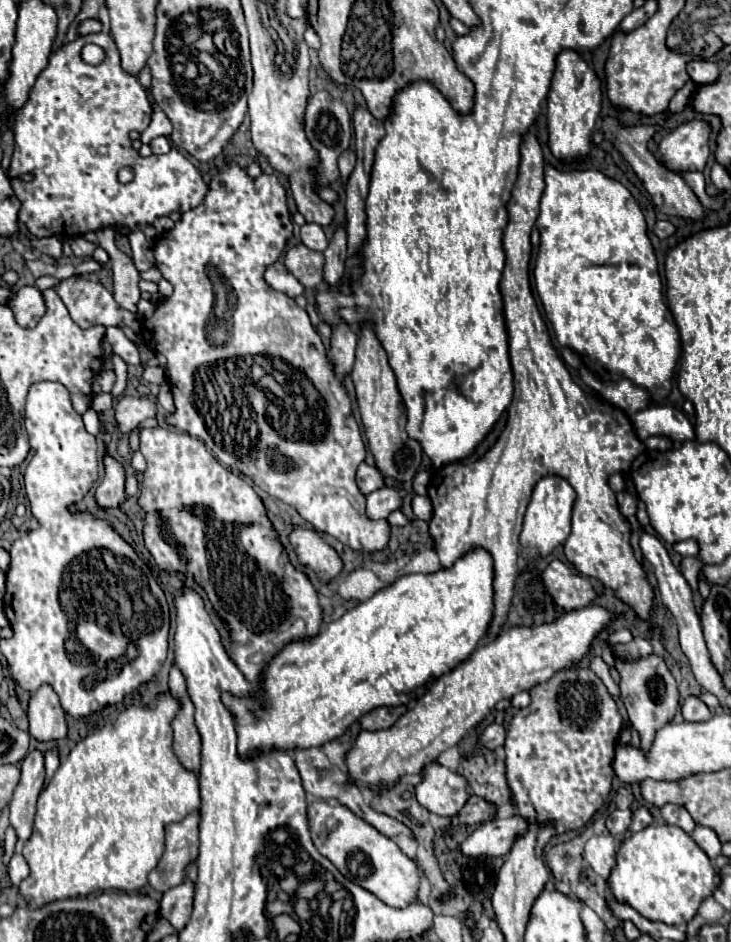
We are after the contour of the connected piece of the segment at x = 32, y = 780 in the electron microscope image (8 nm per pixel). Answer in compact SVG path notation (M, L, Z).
M31 751L21 763L21 781L9 803L11 809L11 827L15 829L21 841L27 841L33 833L35 821L35 803L45 783L43 753Z

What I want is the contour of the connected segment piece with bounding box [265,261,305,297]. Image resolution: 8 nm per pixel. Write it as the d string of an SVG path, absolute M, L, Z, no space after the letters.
M277 261L277 263L273 263L271 267L267 267L265 279L267 279L267 283L269 283L275 291L287 293L289 297L303 295L303 291L305 291L305 287L301 285L301 281L283 265L283 261Z

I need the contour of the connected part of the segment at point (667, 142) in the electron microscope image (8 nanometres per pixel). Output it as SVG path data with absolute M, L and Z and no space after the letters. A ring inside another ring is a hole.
M689 121L671 131L659 143L661 163L675 171L703 171L709 157L709 127L701 121Z

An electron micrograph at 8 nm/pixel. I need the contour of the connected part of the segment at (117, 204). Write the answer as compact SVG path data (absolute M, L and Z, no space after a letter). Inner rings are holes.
M95 33L79 37L73 43L57 49L47 69L41 71L37 83L29 93L29 101L17 111L15 119L15 149L11 157L11 165L7 175L13 177L13 189L17 199L21 201L19 221L27 225L29 233L35 237L51 237L51 235L85 235L87 231L97 231L99 227L115 227L115 225L149 225L157 217L165 217L173 211L189 211L197 207L205 199L207 183L203 181L197 167L179 151L171 149L167 155L151 155L141 157L129 139L129 131L143 131L151 123L153 107L151 101L137 81L135 75L129 75L121 69L119 51L115 41L107 33ZM87 43L95 43L105 51L105 61L99 65L89 65L81 59L81 49ZM121 167L131 167L135 179L127 185L117 181L117 171ZM23 173L31 173L35 179L25 183L17 179Z

